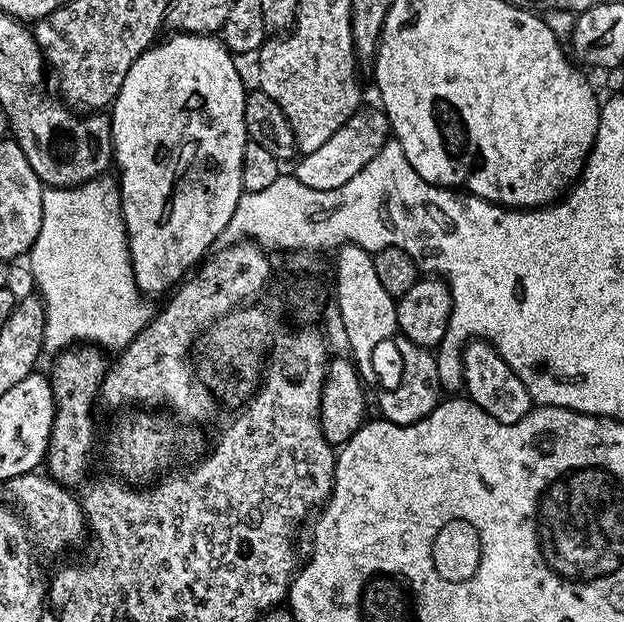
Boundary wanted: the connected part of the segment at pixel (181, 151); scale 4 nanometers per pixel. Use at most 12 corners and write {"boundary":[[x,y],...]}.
{"boundary":[[213,34],[145,49],[111,105],[133,277],[210,255],[247,87]]}

